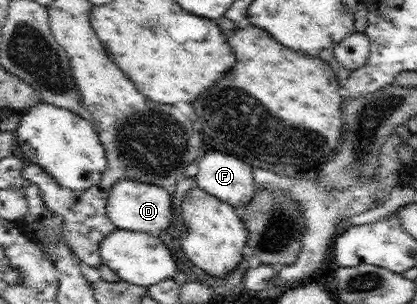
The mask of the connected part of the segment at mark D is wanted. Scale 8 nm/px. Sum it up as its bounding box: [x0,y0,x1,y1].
[106,177,174,235]

